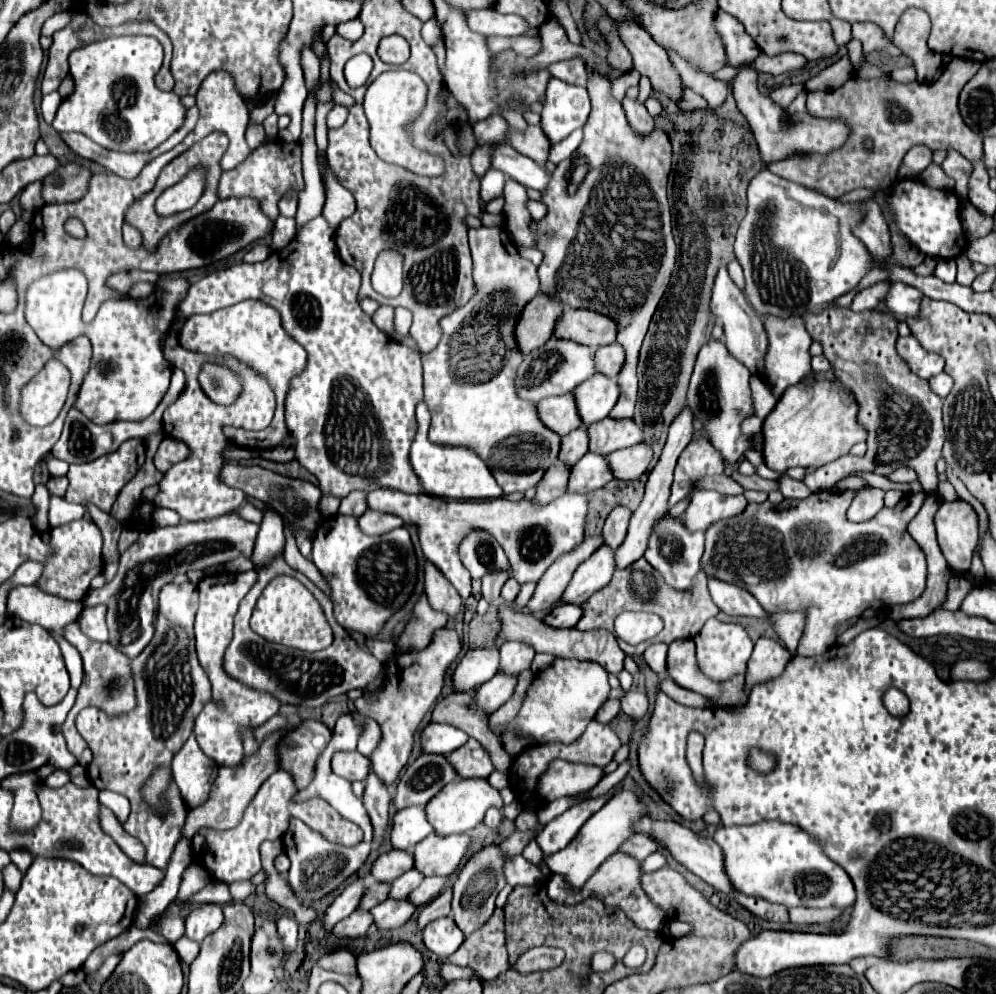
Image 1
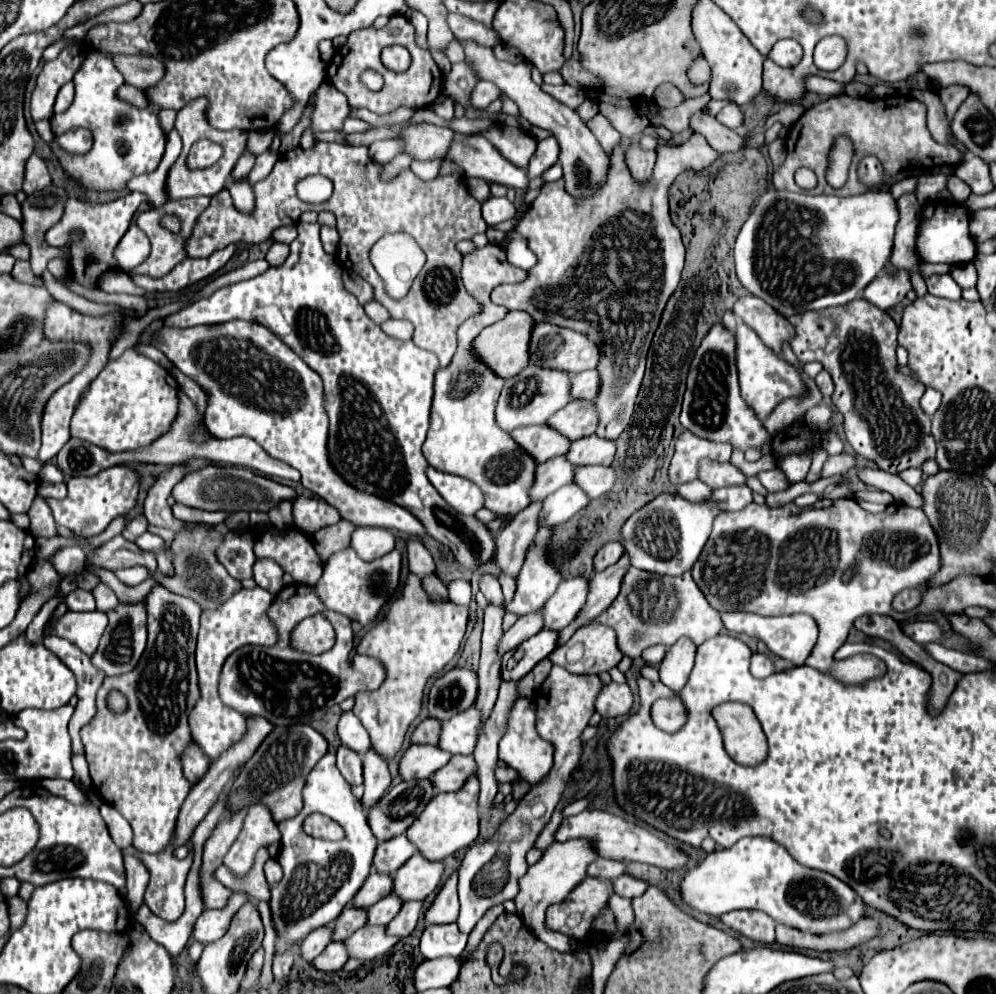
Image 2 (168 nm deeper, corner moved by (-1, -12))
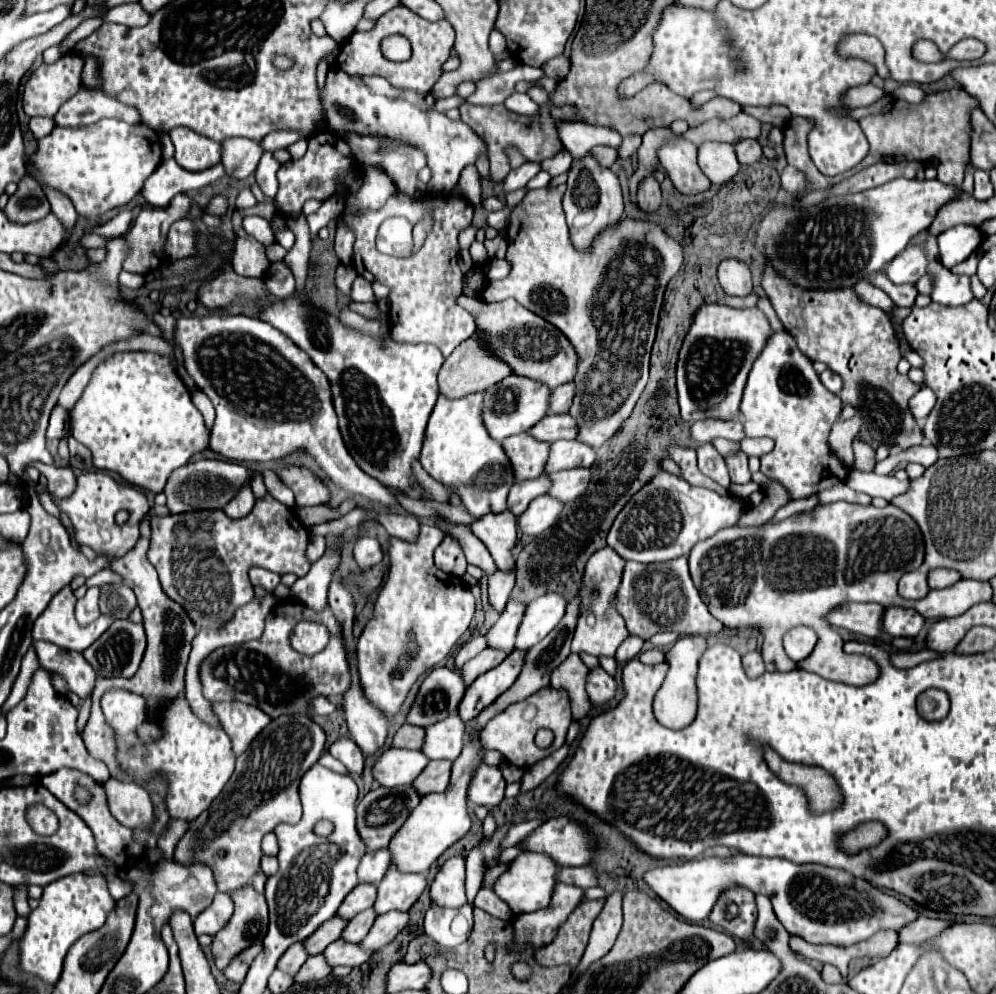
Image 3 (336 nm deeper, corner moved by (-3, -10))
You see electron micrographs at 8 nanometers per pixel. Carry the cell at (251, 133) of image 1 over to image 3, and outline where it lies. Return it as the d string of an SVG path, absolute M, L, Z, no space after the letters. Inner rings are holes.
M245 216L243 218L243 228L247 234L251 234L255 240L259 240L265 248L275 244L275 236L273 230L269 226L267 220L263 220L261 216Z

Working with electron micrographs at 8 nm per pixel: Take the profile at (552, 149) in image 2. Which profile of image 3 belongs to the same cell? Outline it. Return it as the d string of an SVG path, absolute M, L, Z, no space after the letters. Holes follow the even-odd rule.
M527 162L515 170L511 170L505 180L503 180L503 192L513 192L513 190L519 190L523 188L535 174L539 172L539 164L537 162Z

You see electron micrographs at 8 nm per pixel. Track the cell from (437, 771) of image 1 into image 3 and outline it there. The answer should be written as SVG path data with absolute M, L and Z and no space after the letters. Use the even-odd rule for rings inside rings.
M375 786L371 792L367 792L363 800L357 804L357 830L367 846L367 852L387 848L391 836L401 828L401 824L407 820L407 816L413 812L417 804L419 794L415 792L413 786L395 786L395 788Z

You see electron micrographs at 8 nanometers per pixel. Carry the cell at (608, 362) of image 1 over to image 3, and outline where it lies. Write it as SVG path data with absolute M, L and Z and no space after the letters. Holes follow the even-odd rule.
M573 382L555 388L551 392L551 410L549 410L549 414L563 414L563 412L567 412L571 402L573 402L573 394L575 394L575 384Z

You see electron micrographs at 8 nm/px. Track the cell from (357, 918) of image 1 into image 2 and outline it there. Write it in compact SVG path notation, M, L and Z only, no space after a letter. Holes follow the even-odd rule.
M333 942L329 944L315 960L313 960L313 966L317 970L323 970L323 972L337 972L345 966L345 962L349 960L349 954L345 952L345 942Z

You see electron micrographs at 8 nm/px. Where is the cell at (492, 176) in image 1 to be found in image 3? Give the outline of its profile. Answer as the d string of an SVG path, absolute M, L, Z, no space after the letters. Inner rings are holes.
M505 206L505 208L499 210L499 212L491 212L491 214L487 216L487 224L493 226L493 228L497 228L497 230L507 228L507 224L509 224L509 212L511 212L509 206Z

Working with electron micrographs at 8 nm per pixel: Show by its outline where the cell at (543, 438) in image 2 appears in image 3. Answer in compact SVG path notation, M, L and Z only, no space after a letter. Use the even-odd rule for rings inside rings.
M523 432L517 436L505 438L501 446L507 458L511 458L511 466L515 470L515 482L539 478L539 474L543 474L547 452L549 452L547 442L539 442L531 438L527 432Z

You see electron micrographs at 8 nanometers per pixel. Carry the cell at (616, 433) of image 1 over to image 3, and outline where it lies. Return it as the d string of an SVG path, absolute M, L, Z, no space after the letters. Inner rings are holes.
M559 440L551 444L545 472L551 474L551 472L559 472L565 468L579 468L579 466L591 468L595 460L597 460L597 454L589 446L577 440Z

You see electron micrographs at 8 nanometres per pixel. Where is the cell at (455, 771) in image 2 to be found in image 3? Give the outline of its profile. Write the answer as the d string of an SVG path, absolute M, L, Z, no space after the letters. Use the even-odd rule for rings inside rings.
M449 760L429 762L429 766L425 766L423 772L415 778L413 786L415 786L415 790L419 790L421 796L431 794L431 792L443 792L449 784L449 774L451 774Z

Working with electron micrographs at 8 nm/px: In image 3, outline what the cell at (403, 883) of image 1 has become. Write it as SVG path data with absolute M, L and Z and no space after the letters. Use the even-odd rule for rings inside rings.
M371 908L359 912L355 918L351 918L351 920L347 922L347 930L343 930L341 938L343 938L345 942L359 942L359 940L363 940L363 938L367 936L369 928L373 926L375 916L377 916L377 914L375 914L375 910L371 910Z

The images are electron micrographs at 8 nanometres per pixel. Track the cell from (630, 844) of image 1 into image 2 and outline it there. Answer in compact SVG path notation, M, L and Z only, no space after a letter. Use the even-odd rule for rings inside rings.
M599 858L599 860L595 860L595 862L589 866L589 876L613 880L613 878L625 874L625 870L627 870L627 862L623 862L623 860Z

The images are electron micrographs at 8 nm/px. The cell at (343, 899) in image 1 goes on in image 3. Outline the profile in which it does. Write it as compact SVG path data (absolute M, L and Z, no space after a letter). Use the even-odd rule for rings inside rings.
M297 942L297 944L291 946L291 950L287 950L287 952L283 954L283 958L279 958L279 966L277 966L277 968L283 970L285 974L295 976L305 960L307 960L307 952L303 950L303 944Z

